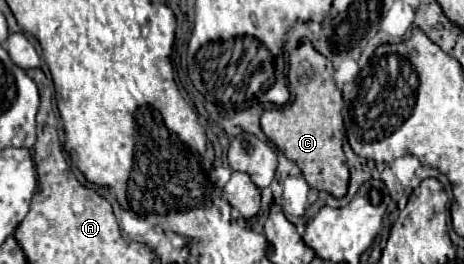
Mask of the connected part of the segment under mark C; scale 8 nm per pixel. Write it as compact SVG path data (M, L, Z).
M303 41L289 55L289 87L295 91L295 101L279 109L267 109L261 115L261 129L267 139L295 161L307 183L317 191L327 191L333 197L343 197L349 185L349 169L343 150L344 120L341 117L343 97L333 81L333 65L323 57L311 41Z

